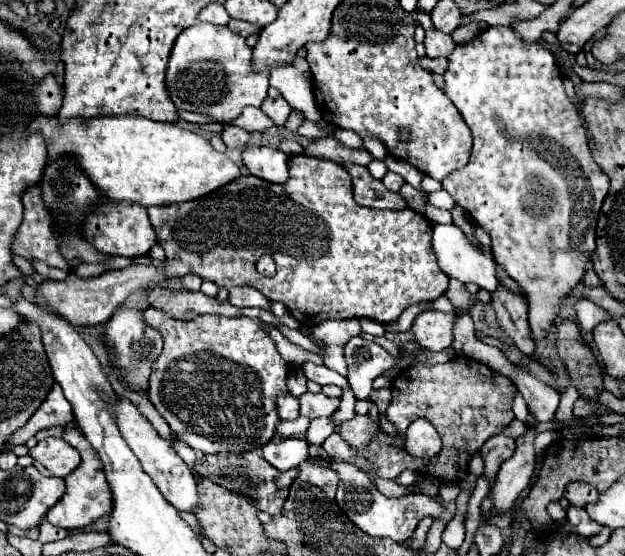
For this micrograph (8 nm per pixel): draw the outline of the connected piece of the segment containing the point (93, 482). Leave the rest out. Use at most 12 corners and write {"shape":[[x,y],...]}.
{"shape":[[78,426],[62,438],[82,462],[64,478],[66,492],[48,512],[74,530],[112,512],[100,456]]}

